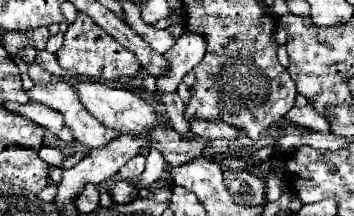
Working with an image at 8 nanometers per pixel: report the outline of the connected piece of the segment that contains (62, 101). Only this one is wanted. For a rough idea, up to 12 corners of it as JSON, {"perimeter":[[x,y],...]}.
{"perimeter":[[54,79],[26,91],[64,115],[86,149],[106,147],[116,131],[80,103],[72,83]]}

